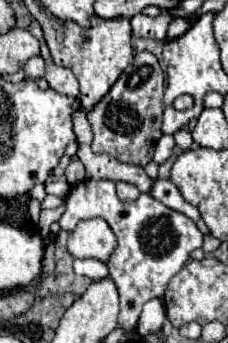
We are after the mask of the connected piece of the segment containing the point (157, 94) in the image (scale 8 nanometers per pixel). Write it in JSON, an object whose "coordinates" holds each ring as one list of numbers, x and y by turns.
{"coordinates":[[135,53,133,63,121,73,109,93,87,111,87,121,93,129,93,151,95,153,115,153,115,159,145,167,153,159,155,143,161,137,161,117,163,117,163,89,165,75,153,53]]}

